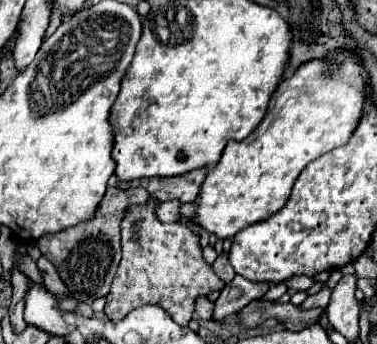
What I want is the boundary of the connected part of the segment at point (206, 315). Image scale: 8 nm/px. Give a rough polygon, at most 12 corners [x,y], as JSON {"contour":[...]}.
{"contour":[[206,297],[196,301],[196,315],[206,321],[212,319],[214,303]]}

